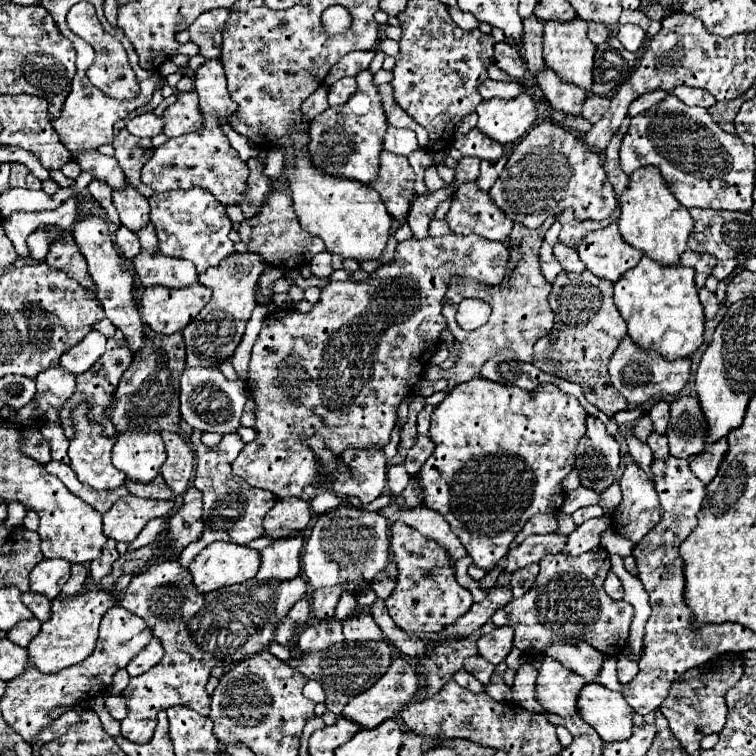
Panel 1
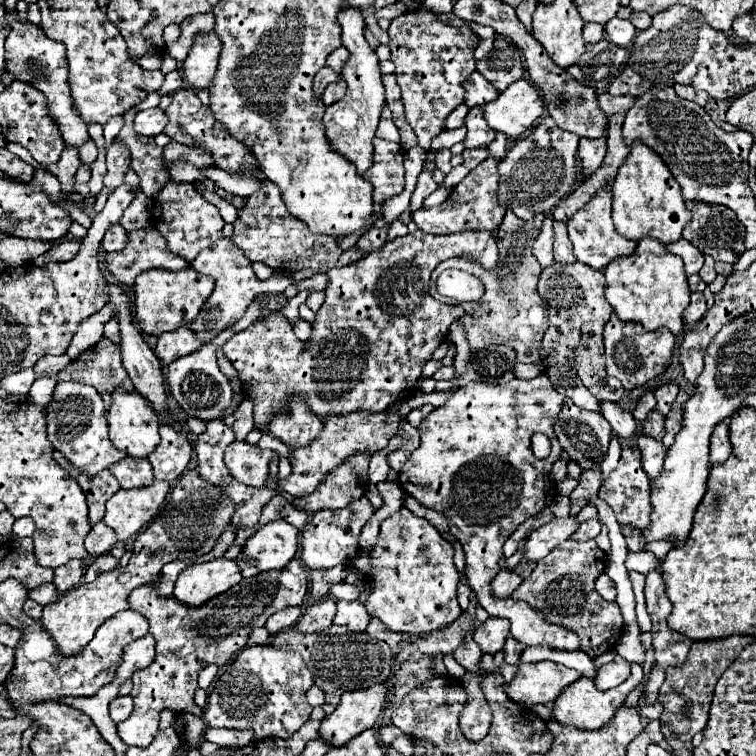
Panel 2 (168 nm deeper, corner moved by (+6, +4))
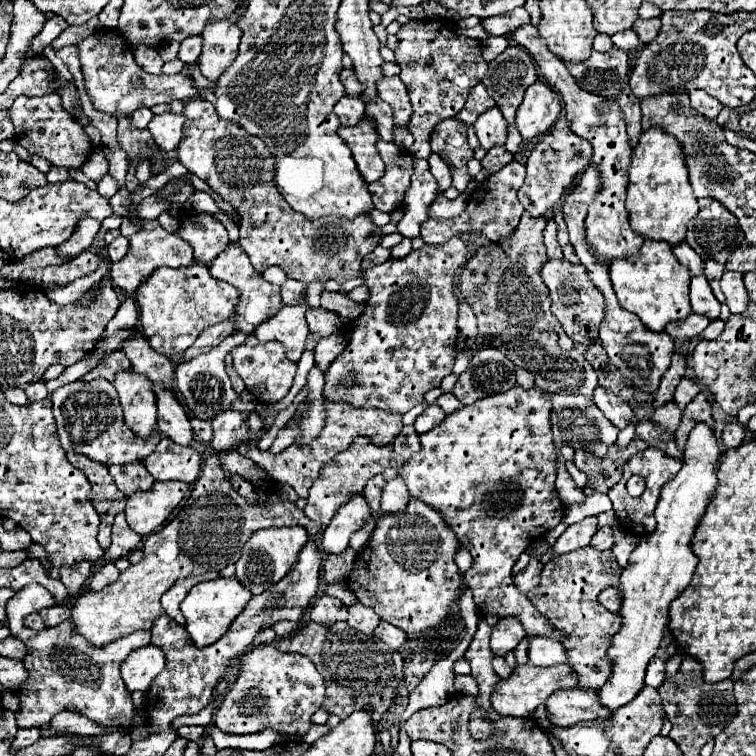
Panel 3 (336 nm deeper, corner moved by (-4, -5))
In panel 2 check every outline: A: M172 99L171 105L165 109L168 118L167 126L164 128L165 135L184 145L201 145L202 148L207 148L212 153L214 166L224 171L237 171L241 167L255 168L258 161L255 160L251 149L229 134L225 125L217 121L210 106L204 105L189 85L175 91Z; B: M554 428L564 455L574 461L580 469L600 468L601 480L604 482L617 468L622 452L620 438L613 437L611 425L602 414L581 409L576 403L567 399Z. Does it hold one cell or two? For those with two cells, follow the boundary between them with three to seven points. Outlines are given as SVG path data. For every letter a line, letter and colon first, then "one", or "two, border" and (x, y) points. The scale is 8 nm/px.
A: one
B: two, border (613, 437), (609, 441), (600, 467)

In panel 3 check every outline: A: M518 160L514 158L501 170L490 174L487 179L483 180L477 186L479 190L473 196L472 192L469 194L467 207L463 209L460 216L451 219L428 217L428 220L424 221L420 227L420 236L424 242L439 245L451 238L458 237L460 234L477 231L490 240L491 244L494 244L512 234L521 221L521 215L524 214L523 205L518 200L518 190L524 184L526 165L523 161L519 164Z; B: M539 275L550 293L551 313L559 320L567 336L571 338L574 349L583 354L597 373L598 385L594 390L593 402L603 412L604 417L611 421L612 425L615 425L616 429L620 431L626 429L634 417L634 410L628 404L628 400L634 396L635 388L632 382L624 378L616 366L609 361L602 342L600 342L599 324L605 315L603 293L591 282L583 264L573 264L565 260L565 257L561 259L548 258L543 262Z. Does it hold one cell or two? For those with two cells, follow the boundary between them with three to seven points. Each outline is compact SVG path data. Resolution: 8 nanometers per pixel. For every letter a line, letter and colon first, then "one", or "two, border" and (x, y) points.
A: one
B: two, border (598, 385), (605, 386), (627, 401)

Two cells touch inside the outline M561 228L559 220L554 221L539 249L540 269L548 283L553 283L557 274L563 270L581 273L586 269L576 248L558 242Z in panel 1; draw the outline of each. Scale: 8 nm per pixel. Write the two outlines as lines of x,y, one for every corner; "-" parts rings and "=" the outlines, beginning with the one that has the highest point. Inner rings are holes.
559,220
554,221
551,228
547,230
547,234
543,238
542,245
540,245
539,249
540,269
548,283
553,283
557,274
564,270
554,254
554,246
558,243
561,228
562,225
=
561,242
554,246
554,254
561,267
567,272
581,273
585,268
585,264
581,262
576,248
568,247

